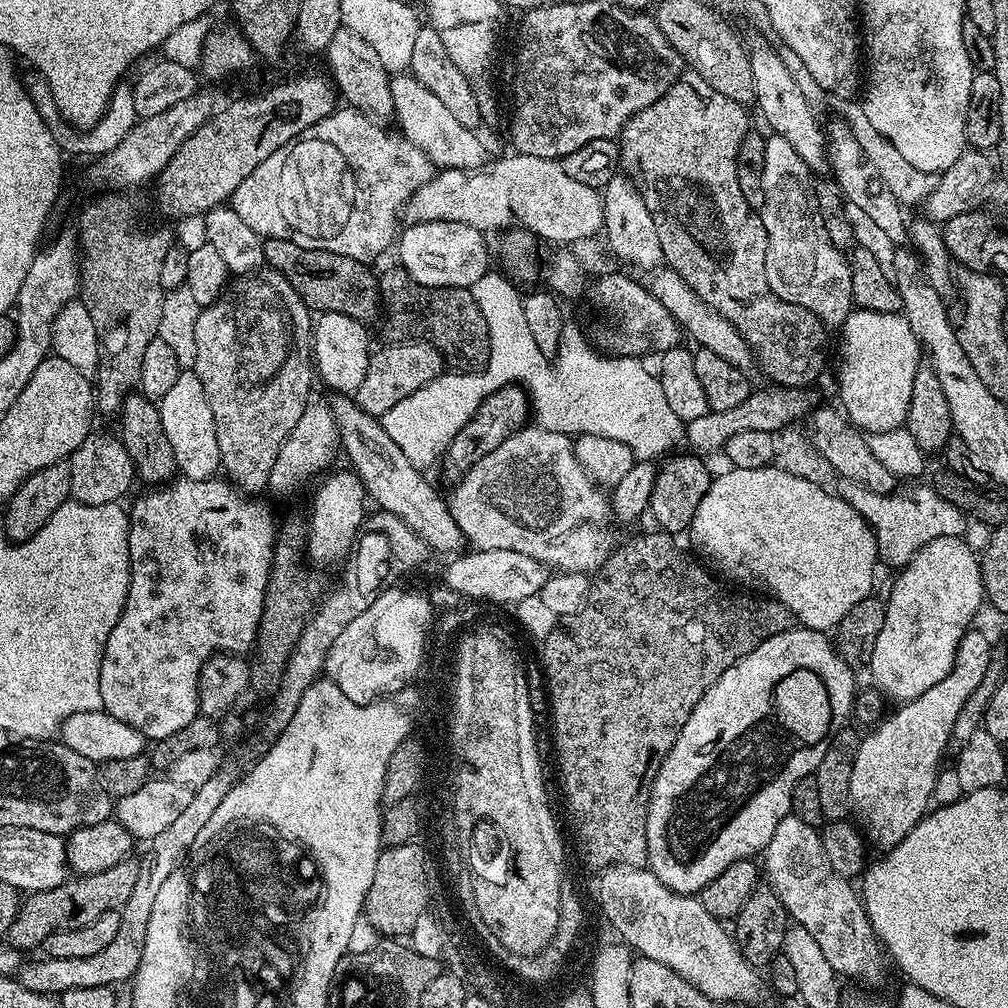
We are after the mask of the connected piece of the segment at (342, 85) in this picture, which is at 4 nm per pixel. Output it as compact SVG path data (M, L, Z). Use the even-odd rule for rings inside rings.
M342 26L330 38L326 49L328 56L328 72L337 93L344 96L351 107L361 111L365 116L371 116L377 122L387 121L394 113L394 98L390 98L390 74L382 66L382 58L370 46L368 36L359 36L351 32L348 26Z

